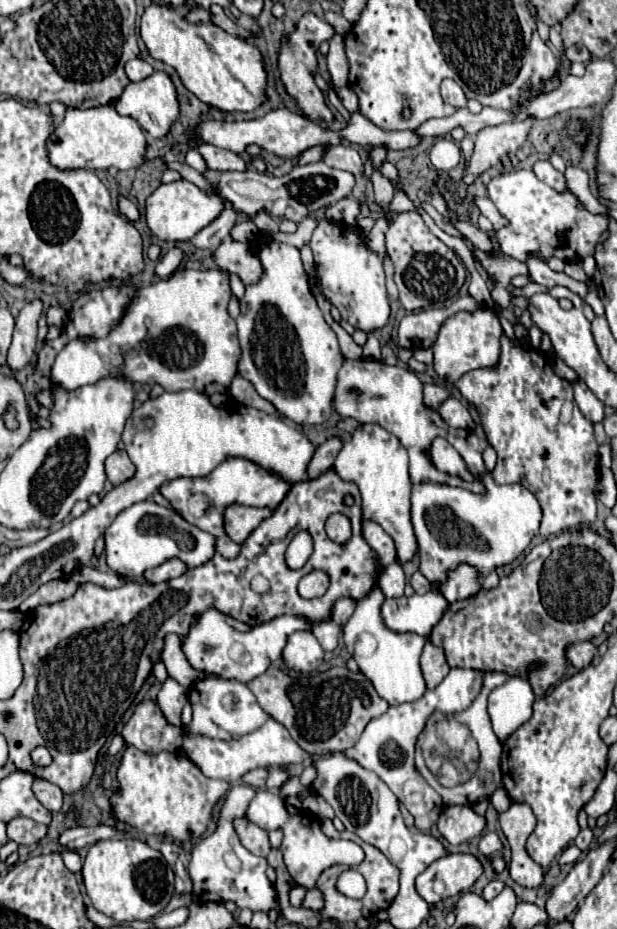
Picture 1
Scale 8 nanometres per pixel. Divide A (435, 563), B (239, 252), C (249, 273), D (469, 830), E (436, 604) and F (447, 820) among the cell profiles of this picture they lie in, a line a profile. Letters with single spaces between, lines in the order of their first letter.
A
B C
D F
E

